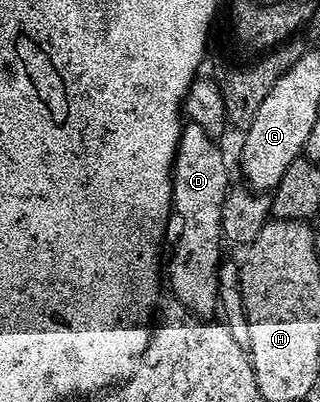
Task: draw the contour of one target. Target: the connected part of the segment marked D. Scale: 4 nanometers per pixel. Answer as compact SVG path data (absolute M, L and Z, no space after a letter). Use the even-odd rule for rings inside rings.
M191 121L187 122L182 128L177 157L174 158L174 168L171 171L174 203L172 209L181 223L178 241L174 252L170 255L170 287L174 290L175 297L183 303L179 304L187 312L198 317L210 317L213 316L213 311L215 313L219 310L218 271L224 260L224 254L222 254L222 247L224 248L223 207L232 180L228 175L226 159L217 145L215 138L208 136L200 125Z

